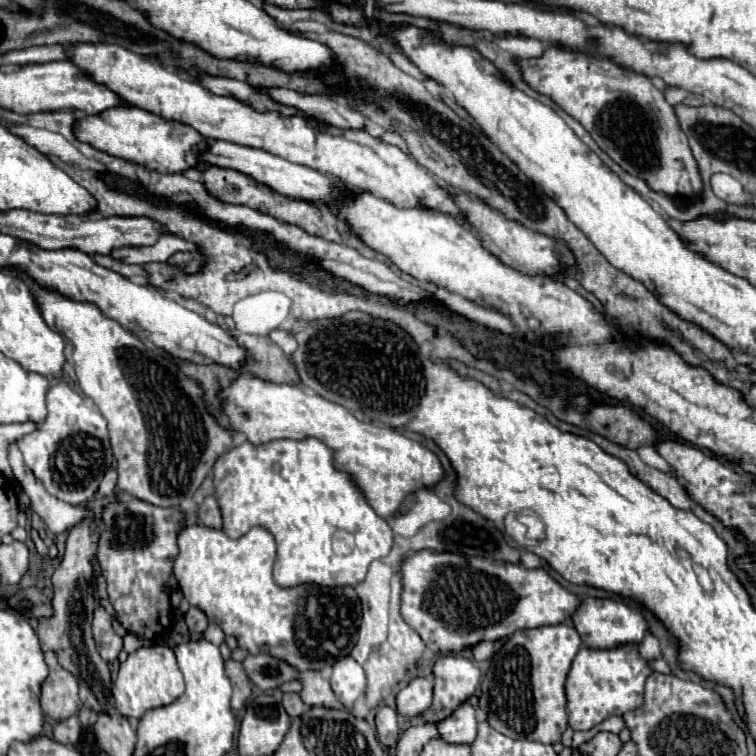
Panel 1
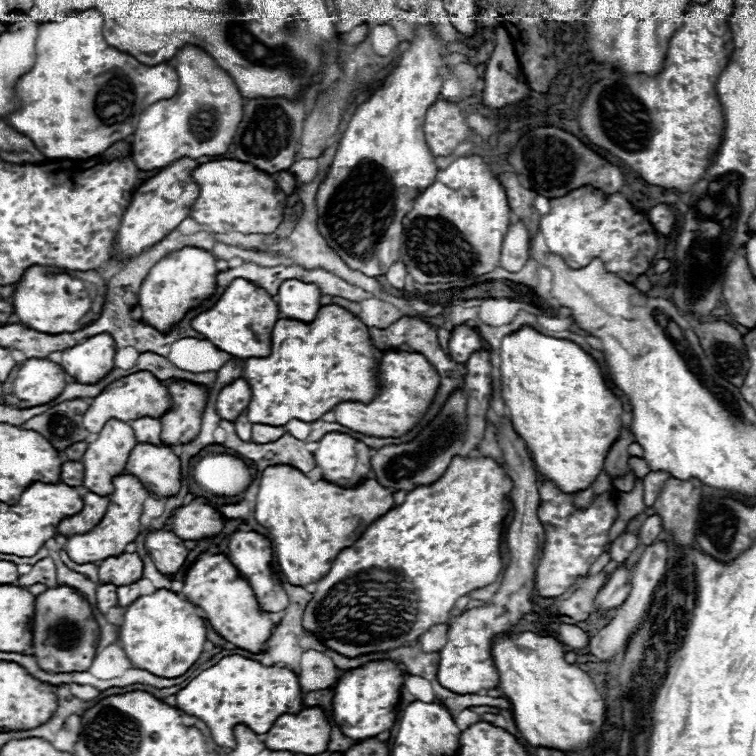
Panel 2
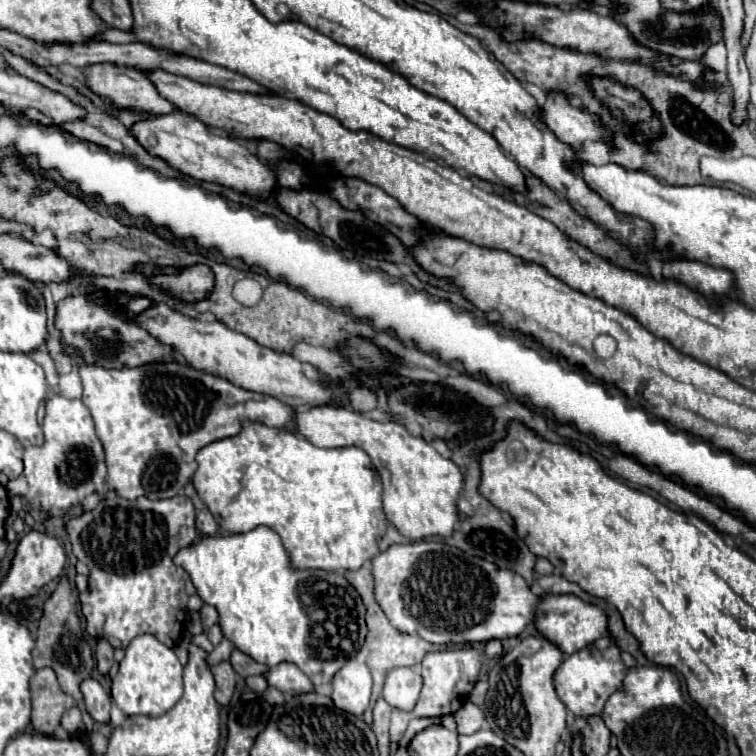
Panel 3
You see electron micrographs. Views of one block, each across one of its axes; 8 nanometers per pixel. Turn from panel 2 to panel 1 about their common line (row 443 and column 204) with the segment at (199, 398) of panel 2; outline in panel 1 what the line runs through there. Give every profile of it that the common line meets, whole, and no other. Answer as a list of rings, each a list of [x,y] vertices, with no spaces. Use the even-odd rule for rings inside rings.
[[[198,164],[198,170],[202,172],[202,184],[206,188],[206,192],[210,196],[216,196],[218,200],[224,200],[228,204],[244,204],[248,208],[256,208],[258,212],[264,212],[276,220],[284,220],[286,224],[296,224],[300,228],[304,228],[304,232],[308,234],[314,234],[314,236],[320,236],[324,240],[332,240],[332,242],[338,242],[338,244],[346,244],[354,250],[358,250],[362,256],[368,256],[368,258],[382,258],[380,254],[376,254],[374,250],[370,250],[360,238],[352,238],[348,226],[338,220],[338,216],[324,204],[312,204],[312,202],[306,202],[306,200],[296,200],[296,198],[288,198],[284,194],[278,194],[274,192],[272,188],[264,186],[264,184],[258,184],[256,180],[252,180],[250,176],[242,174],[242,172],[236,172],[236,170],[226,170],[226,168],[218,168],[218,166],[210,166],[210,164]]]

